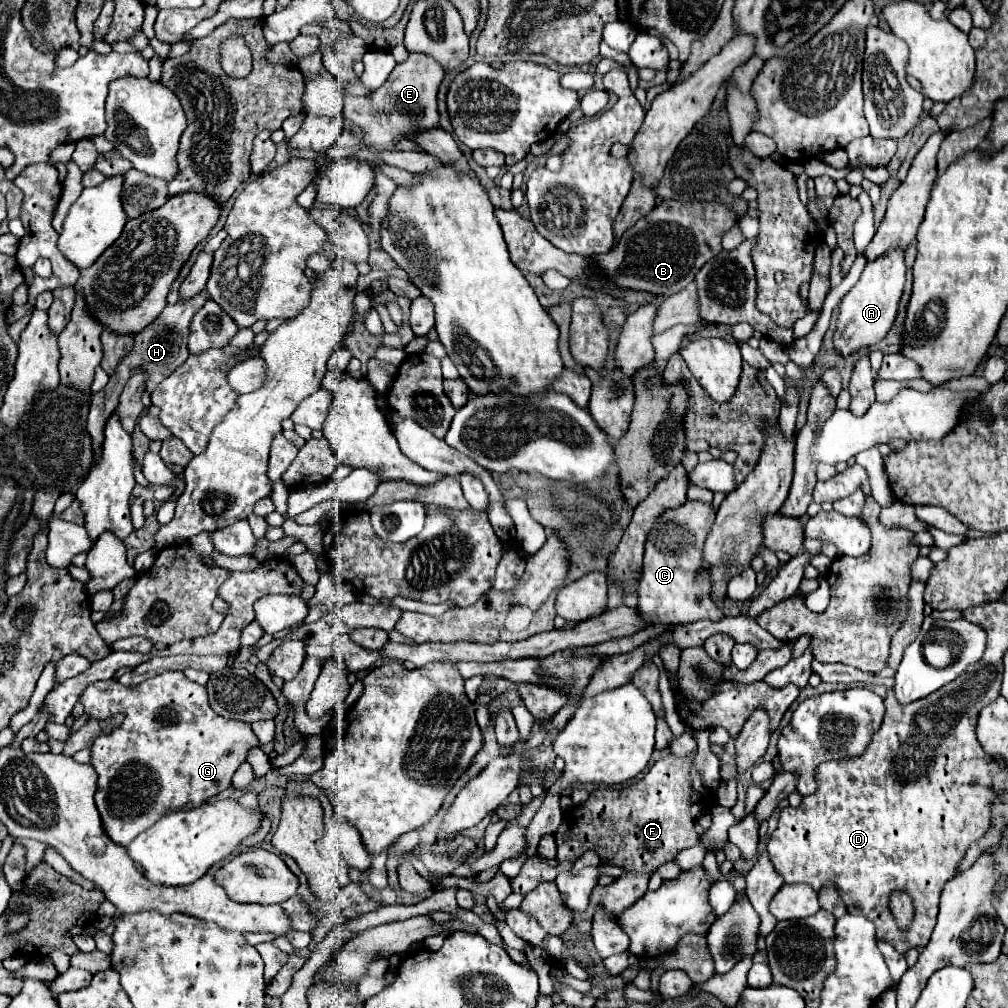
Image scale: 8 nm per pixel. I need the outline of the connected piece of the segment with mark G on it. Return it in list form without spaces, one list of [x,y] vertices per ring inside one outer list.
[[[170,670],[132,688],[124,688],[116,680],[96,682],[84,690],[80,702],[84,704],[84,712],[92,718],[108,718],[116,712],[126,714],[118,728],[106,736],[98,736],[98,740],[94,740],[90,746],[90,764],[98,774],[98,790],[94,794],[94,802],[100,812],[104,832],[118,846],[132,842],[136,834],[158,822],[164,812],[202,806],[212,796],[226,790],[238,766],[246,762],[248,750],[260,746],[250,724],[218,716],[208,704],[206,688],[188,680],[182,672]]]

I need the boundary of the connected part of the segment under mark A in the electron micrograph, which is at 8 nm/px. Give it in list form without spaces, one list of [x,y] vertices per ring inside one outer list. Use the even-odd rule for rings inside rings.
[[[888,252],[888,256],[882,256],[880,260],[866,264],[856,286],[840,302],[840,312],[834,332],[836,352],[840,352],[842,356],[854,354],[862,348],[874,346],[888,334],[898,312],[898,302],[904,290],[904,282],[906,282],[904,252]]]

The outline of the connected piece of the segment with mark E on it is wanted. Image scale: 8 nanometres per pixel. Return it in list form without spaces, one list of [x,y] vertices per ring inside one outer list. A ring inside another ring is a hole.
[[[410,52],[408,58],[392,70],[388,80],[372,94],[372,98],[364,96],[344,96],[346,100],[346,118],[364,130],[364,144],[392,144],[402,138],[410,138],[418,132],[438,126],[438,110],[436,110],[436,94],[442,82],[444,70],[442,66],[426,54]]]

